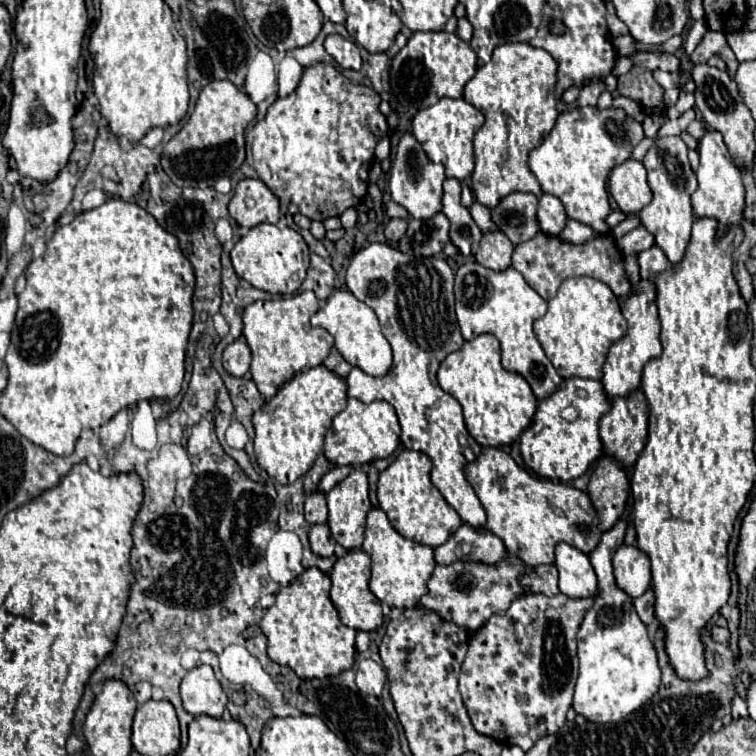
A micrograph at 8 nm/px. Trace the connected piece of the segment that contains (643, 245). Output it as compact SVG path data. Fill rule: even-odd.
M643 226L635 228L633 232L629 232L629 234L625 234L623 238L617 240L617 248L623 252L623 256L649 250L653 244L655 244L653 242L653 236Z

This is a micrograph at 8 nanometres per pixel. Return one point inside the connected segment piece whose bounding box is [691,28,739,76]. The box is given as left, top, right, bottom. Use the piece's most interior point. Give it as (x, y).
(714, 42)

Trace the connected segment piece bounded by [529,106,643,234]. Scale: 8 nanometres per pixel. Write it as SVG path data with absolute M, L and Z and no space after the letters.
M585 106L585 108L575 108L571 112L559 114L559 120L553 128L553 132L535 148L529 152L529 168L537 176L541 188L545 194L557 196L565 212L571 220L577 220L581 224L591 226L597 234L607 234L609 224L607 216L611 214L611 204L609 204L609 194L607 194L607 176L609 172L629 160L633 148L643 140L643 128L635 120L631 120L623 110L599 110L595 106Z

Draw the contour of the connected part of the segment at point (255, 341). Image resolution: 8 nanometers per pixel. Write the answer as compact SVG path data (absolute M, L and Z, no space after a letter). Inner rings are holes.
M301 292L295 294L291 298L279 298L279 300L257 300L253 304L249 304L243 312L243 338L251 348L253 360L251 360L251 378L257 384L257 390L267 396L265 400L269 400L271 396L277 394L279 386L289 382L297 372L305 370L307 366L321 366L323 360L329 356L331 348L333 348L333 336L321 328L313 328L309 324L309 318L319 310L319 300L313 292Z

